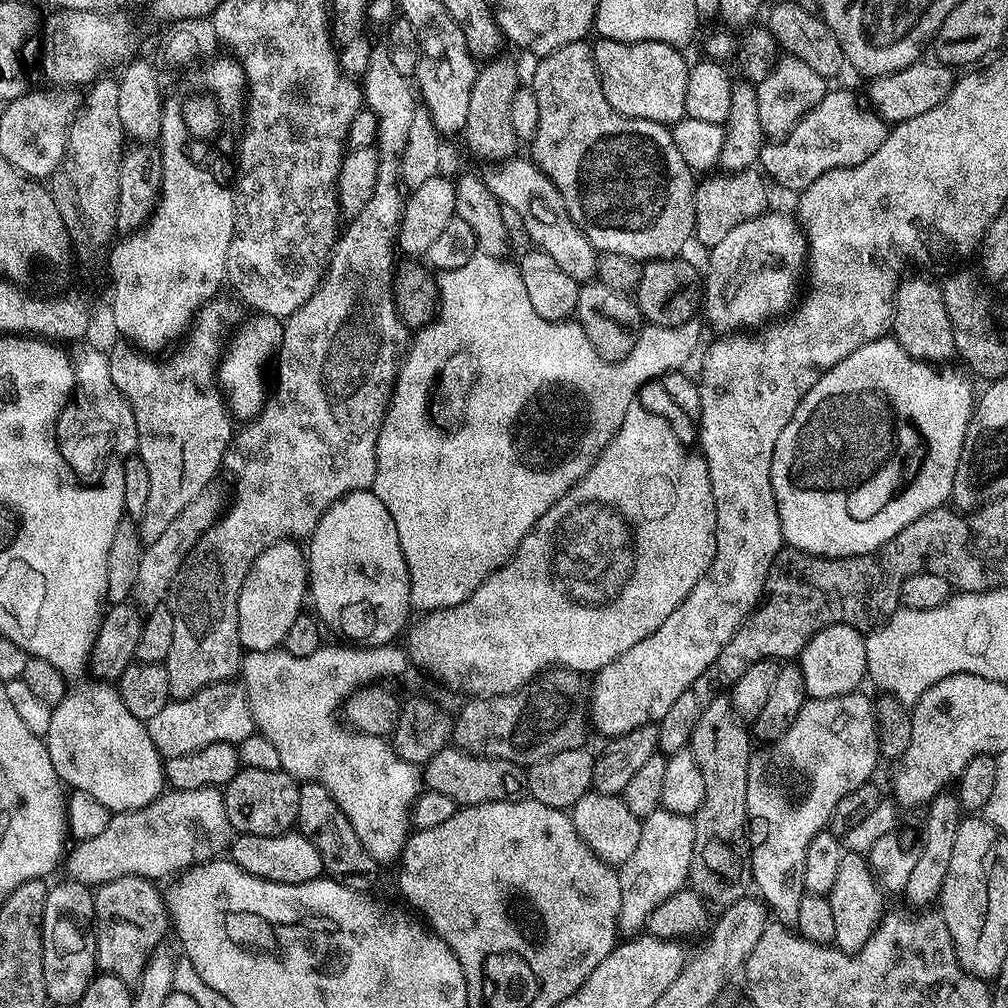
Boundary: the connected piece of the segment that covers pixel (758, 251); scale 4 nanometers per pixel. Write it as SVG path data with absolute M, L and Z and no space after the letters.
M769 210L763 216L742 222L742 226L734 226L722 242L711 245L709 256L706 287L702 292L703 315L708 315L717 333L748 330L751 324L763 325L778 314L775 312L789 307L796 275L802 272L802 230L793 217L791 220Z

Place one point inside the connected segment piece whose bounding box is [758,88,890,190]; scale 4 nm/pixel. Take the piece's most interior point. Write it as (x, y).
(836, 133)

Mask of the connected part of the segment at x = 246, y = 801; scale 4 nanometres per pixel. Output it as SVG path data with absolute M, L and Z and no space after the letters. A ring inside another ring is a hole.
M241 767L231 782L223 785L226 818L236 834L277 836L296 828L300 784L295 776L283 770L250 770Z

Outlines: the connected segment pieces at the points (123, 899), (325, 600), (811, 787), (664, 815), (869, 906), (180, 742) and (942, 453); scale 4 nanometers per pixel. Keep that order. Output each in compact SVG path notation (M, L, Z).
M123 876L99 885L94 892L96 966L101 973L117 976L130 986L139 981L153 952L170 932L170 913L165 897L144 876Z
M353 490L334 501L326 514L322 514L318 526L307 541L306 559L310 604L316 607L315 615L327 627L329 624L334 631L341 632L348 639L345 641L355 642L360 646L390 644L397 639L395 636L400 631L400 635L405 631L409 623L408 612L413 611L410 574L406 558L402 554L402 542L398 542L394 518L390 518L390 510L386 510L386 506L378 502L371 490Z
M857 690L846 694L845 696L835 696L834 698L826 698L825 700L805 699L802 710L798 710L798 718L794 718L794 722L790 722L790 730L786 730L786 734L782 734L777 740L771 741L768 757L764 760L764 772L755 773L754 778L749 778L746 782L746 806L748 807L747 827L750 829L750 863L752 865L752 884L755 891L759 893L765 904L768 905L769 913L774 917L775 923L785 926L794 926L798 922L798 902L802 902L804 897L804 859L806 858L806 846L810 846L810 842L820 832L825 831L829 827L832 815L834 814L834 806L838 806L838 802L842 802L842 798L846 798L846 794L850 794L850 790L858 790L858 786L869 783L873 779L872 771L876 768L876 760L881 759L880 747L876 741L876 714L874 711L873 701L867 700L863 696L863 691Z
M661 810L641 819L638 848L618 868L620 913L616 923L621 933L639 933L647 925L650 914L654 914L654 910L662 906L666 898L670 898L688 884L693 848L694 826L689 817Z
M845 851L842 863L838 865L834 886L827 897L834 913L835 947L849 954L861 952L886 915L886 909L884 909L886 896L880 885L876 883L876 875L868 864L867 855Z
M236 682L211 684L198 690L190 698L172 700L162 706L162 711L154 714L152 720L147 721L146 727L154 746L164 758L188 758L184 756L190 755L191 752L199 753L214 742L238 745L256 732L248 698L243 687Z
M881 338L864 344L854 354L842 358L827 372L820 373L818 382L802 398L802 402L794 410L794 418L786 422L782 434L778 434L778 442L772 455L772 489L780 515L780 533L784 535L784 544L789 548L797 548L809 552L811 556L861 556L867 552L876 552L890 538L897 536L903 528L910 526L918 518L922 518L935 508L947 505L952 495L954 474L958 470L958 462L962 454L962 446L966 438L968 423L972 420L974 392L972 388L954 372L939 372L939 367L931 363L915 360L894 338Z

